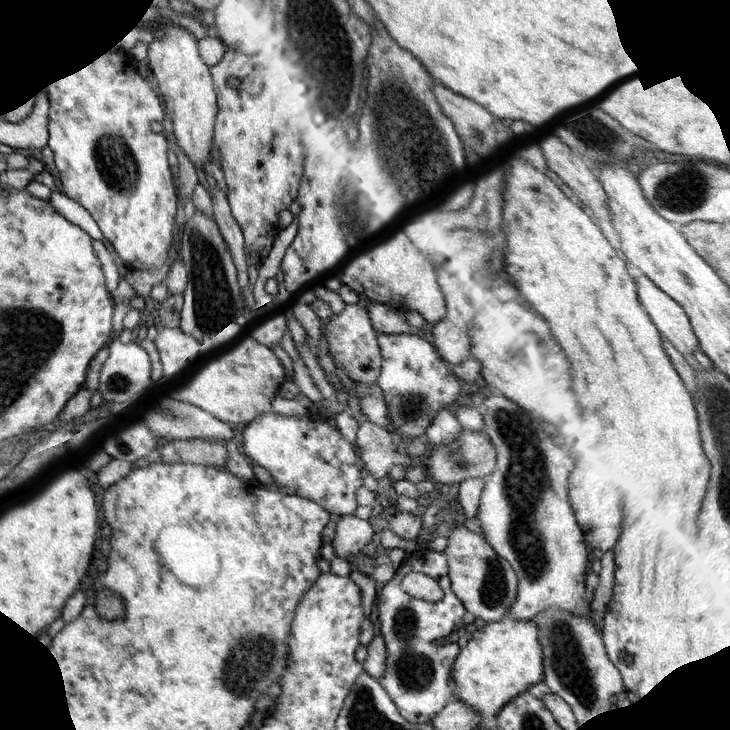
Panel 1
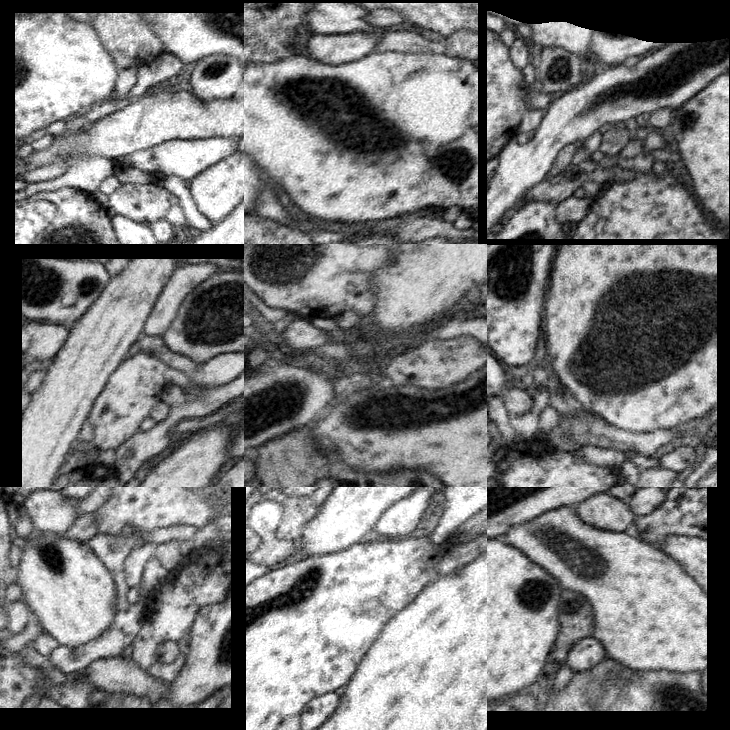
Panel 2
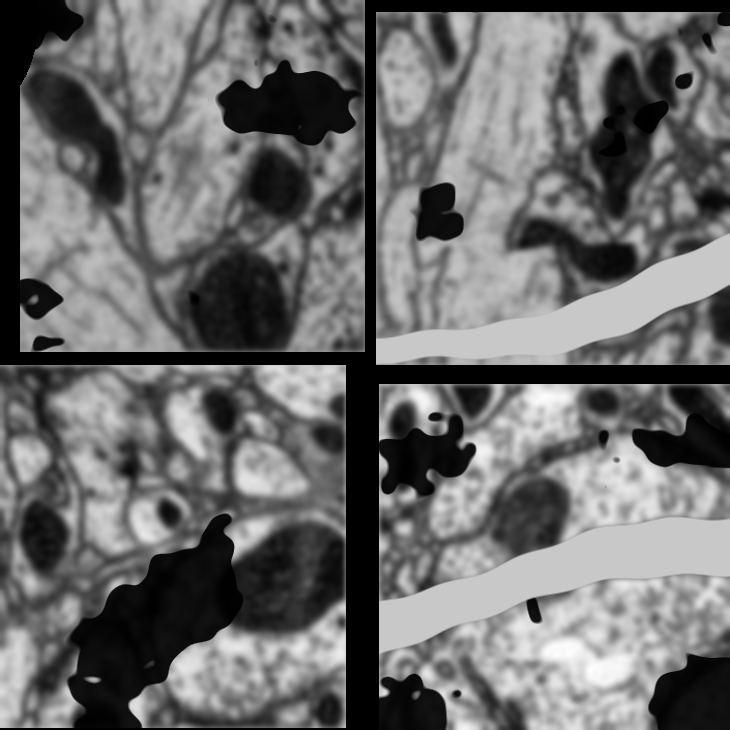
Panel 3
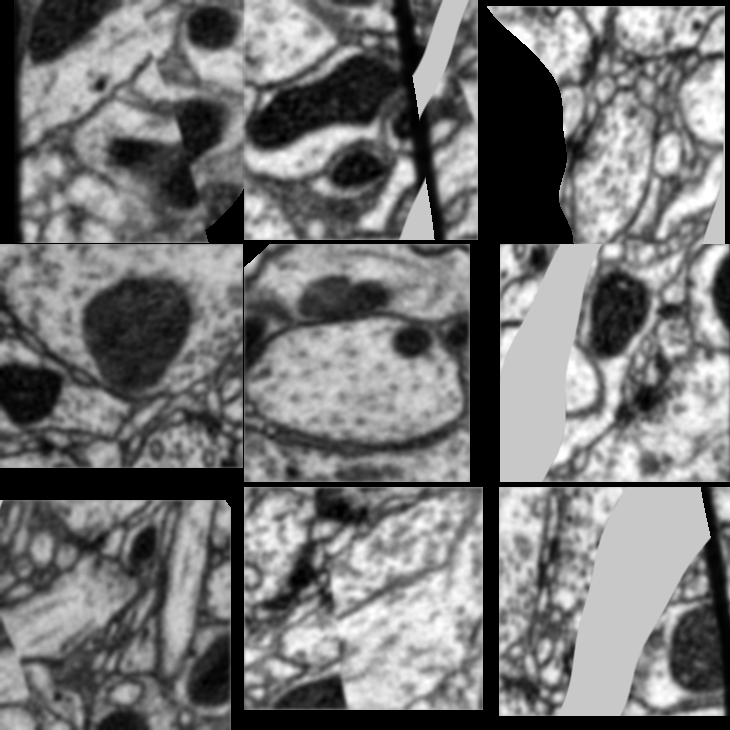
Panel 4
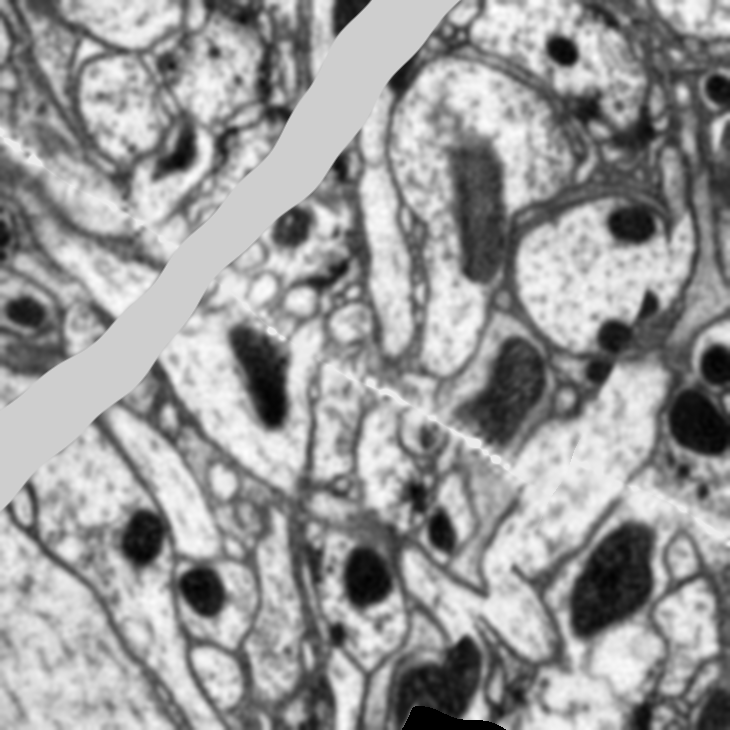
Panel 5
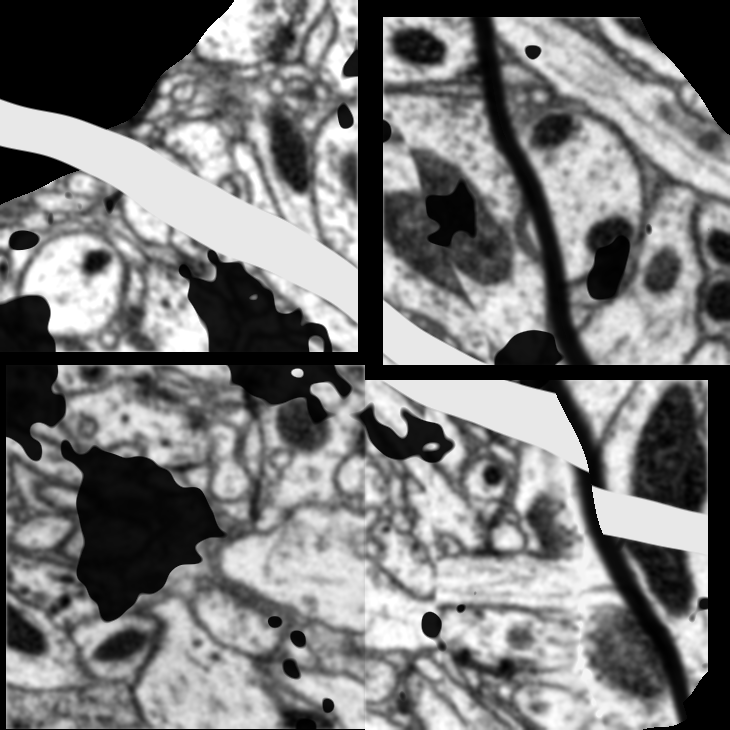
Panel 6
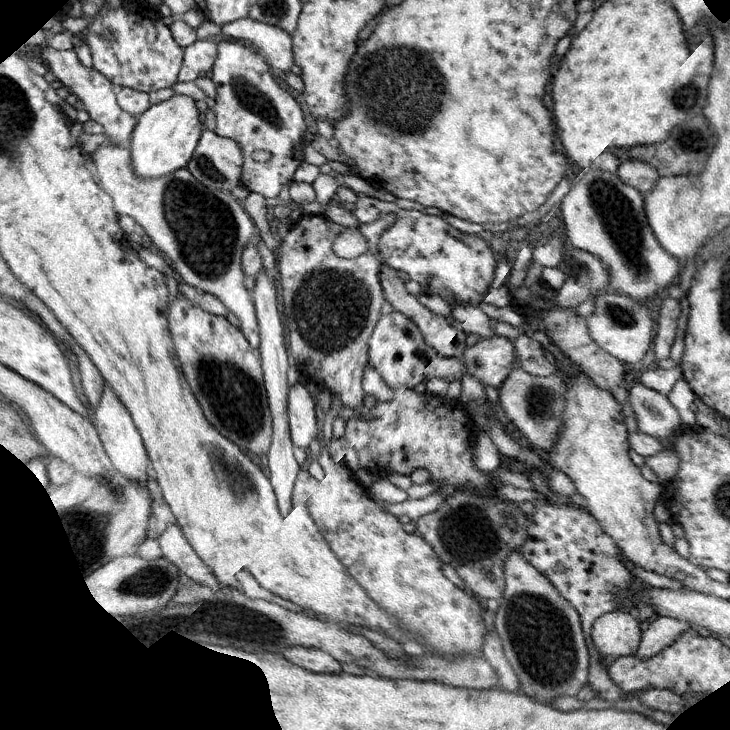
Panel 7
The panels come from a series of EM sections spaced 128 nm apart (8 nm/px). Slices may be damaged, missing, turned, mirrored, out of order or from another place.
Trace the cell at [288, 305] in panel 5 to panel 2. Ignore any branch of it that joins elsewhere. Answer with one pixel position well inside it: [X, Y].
[140, 238]

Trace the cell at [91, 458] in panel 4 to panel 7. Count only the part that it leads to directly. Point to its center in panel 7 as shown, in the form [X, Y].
[276, 44]

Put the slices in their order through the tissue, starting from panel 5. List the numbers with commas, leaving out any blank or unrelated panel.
5, 6, 2, 4, 7, 3, 1

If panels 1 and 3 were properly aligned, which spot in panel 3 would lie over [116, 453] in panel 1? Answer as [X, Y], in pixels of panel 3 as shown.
[230, 394]

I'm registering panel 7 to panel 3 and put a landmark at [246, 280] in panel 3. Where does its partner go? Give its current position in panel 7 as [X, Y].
[524, 619]

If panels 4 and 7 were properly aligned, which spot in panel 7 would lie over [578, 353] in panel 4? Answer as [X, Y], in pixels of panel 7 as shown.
[175, 173]

